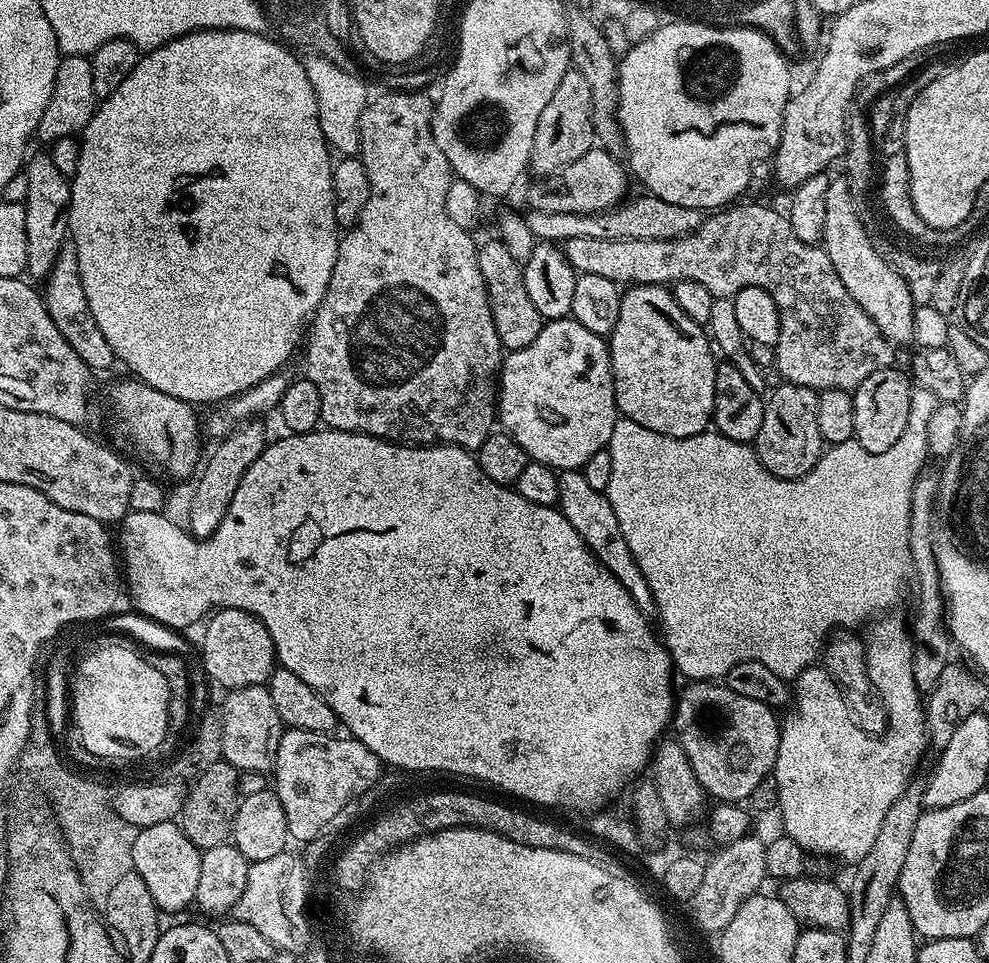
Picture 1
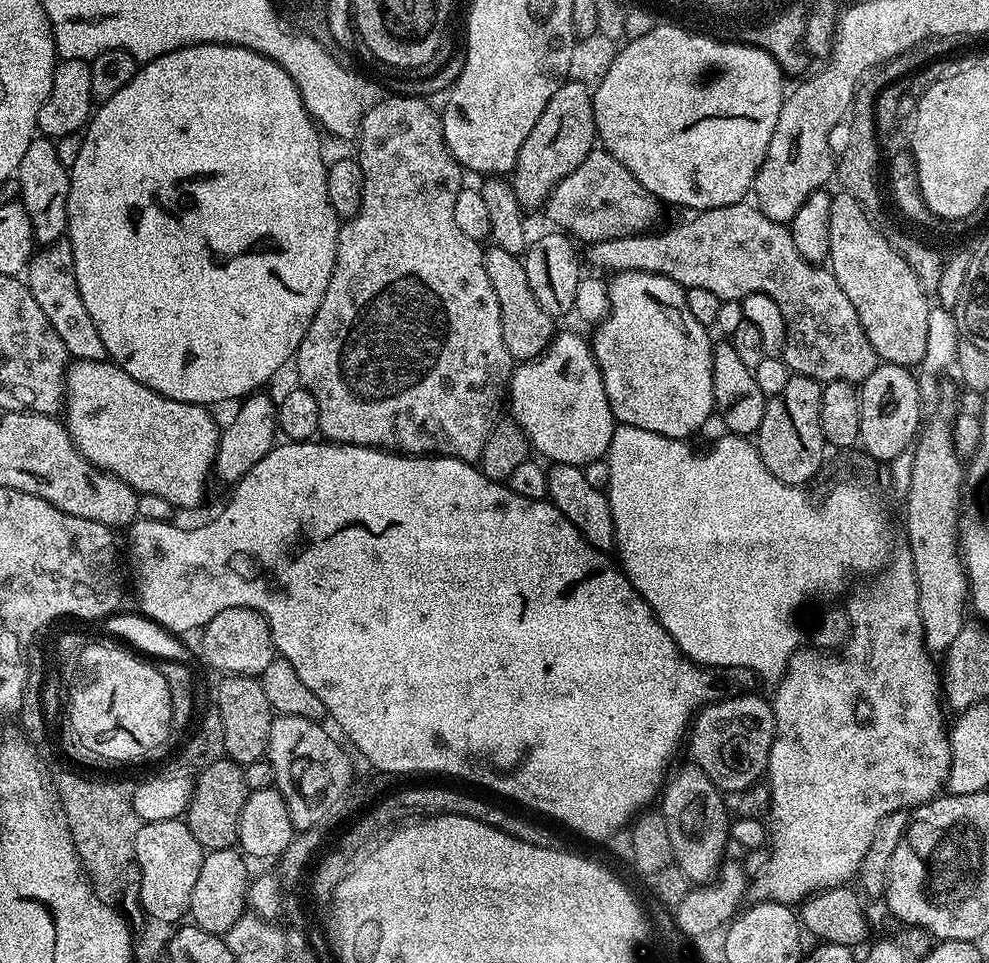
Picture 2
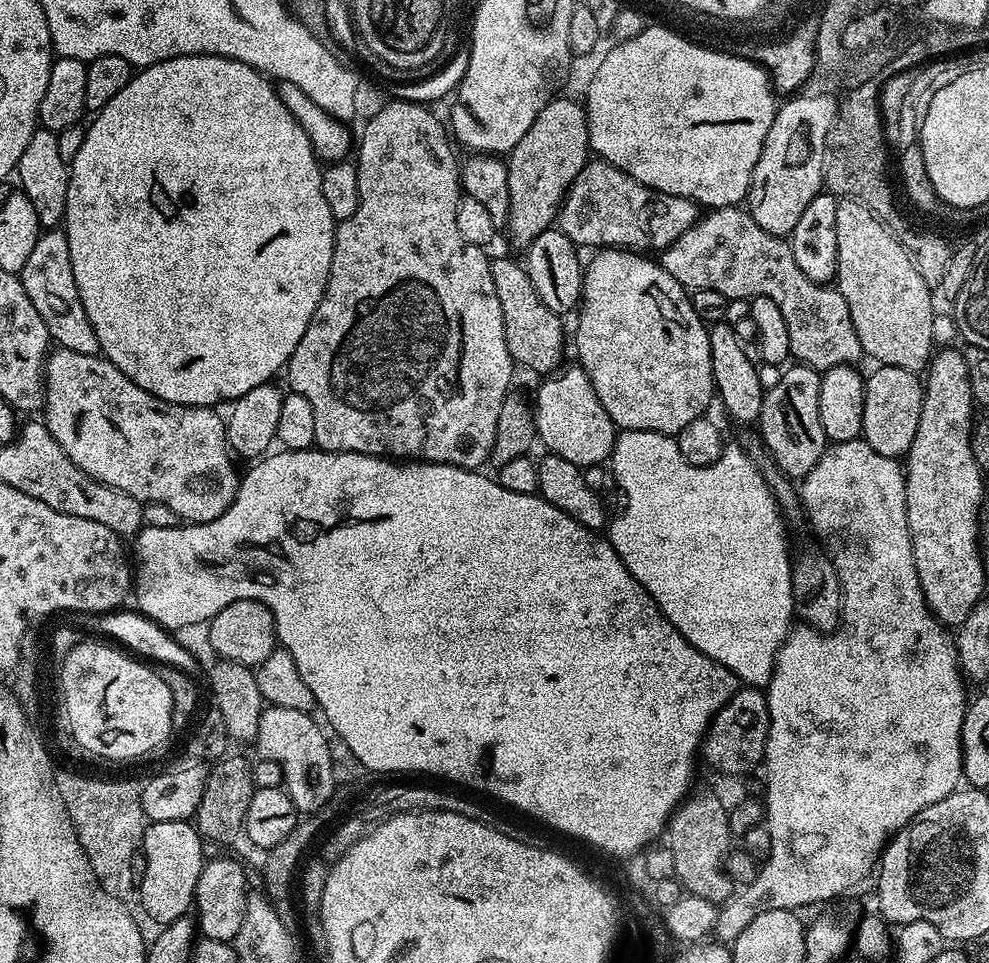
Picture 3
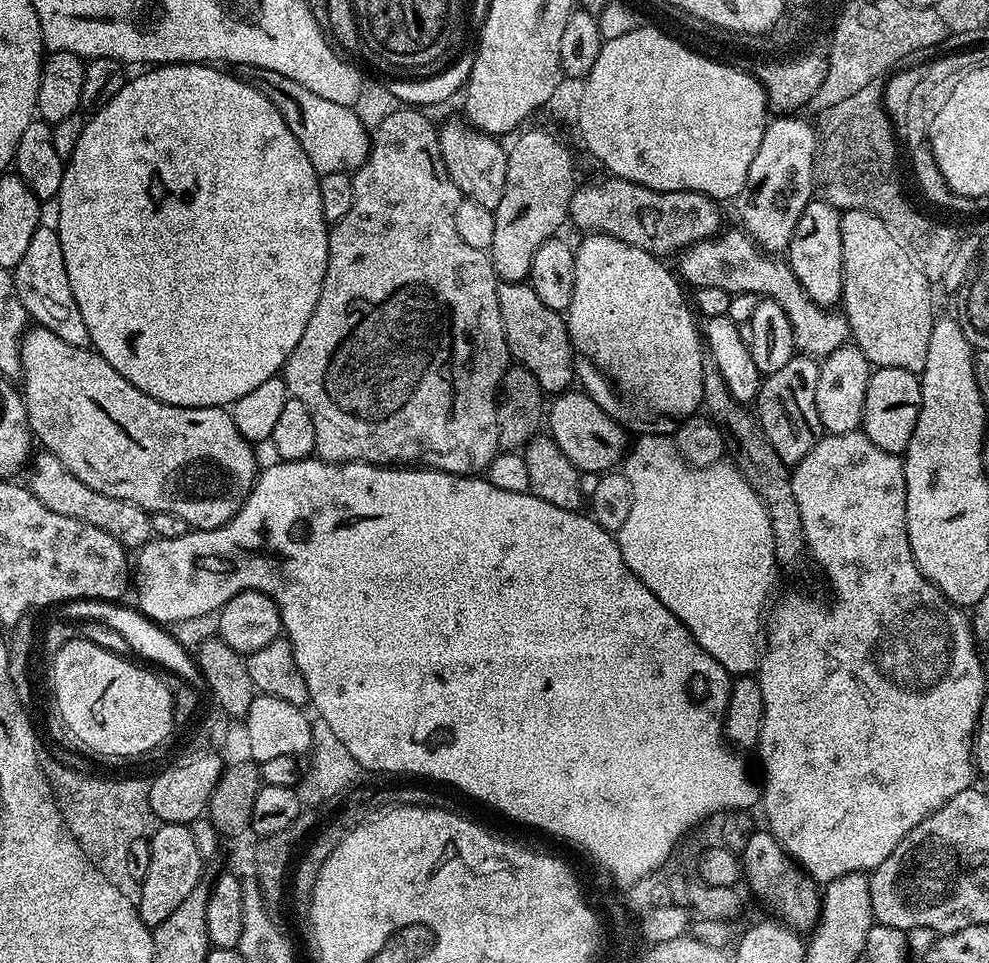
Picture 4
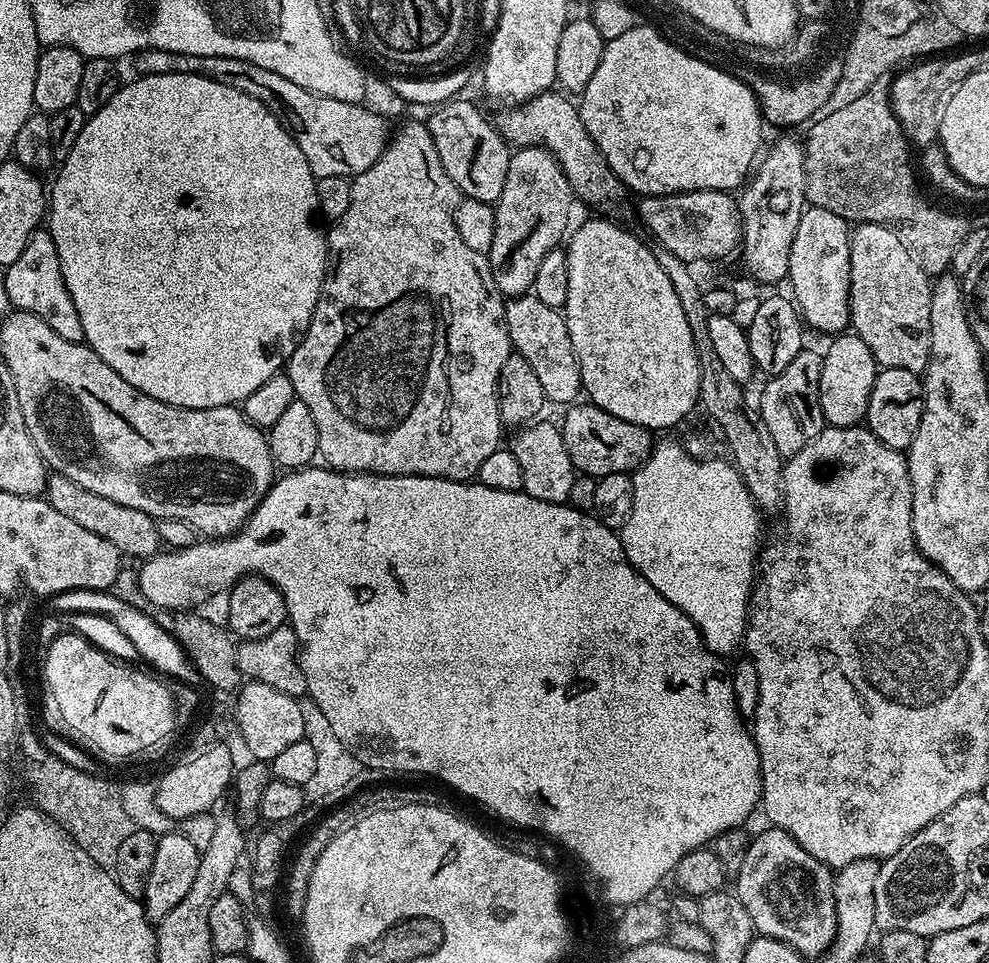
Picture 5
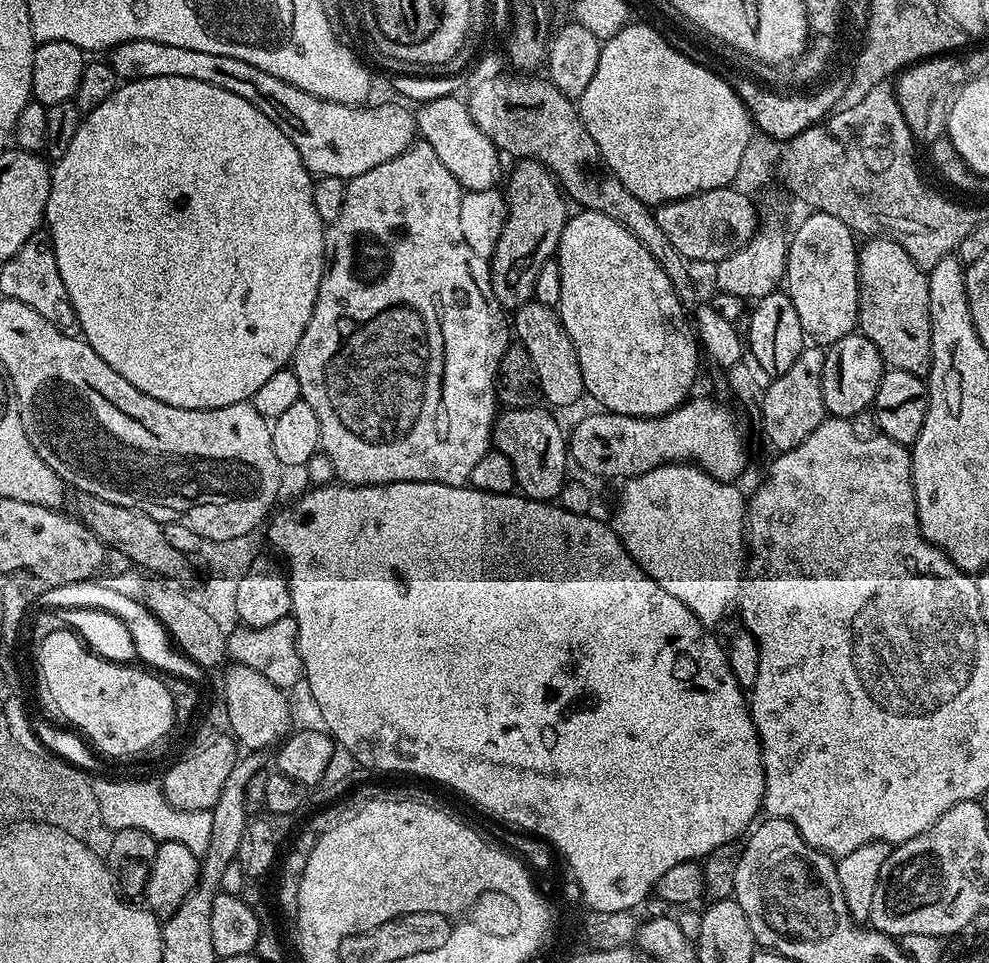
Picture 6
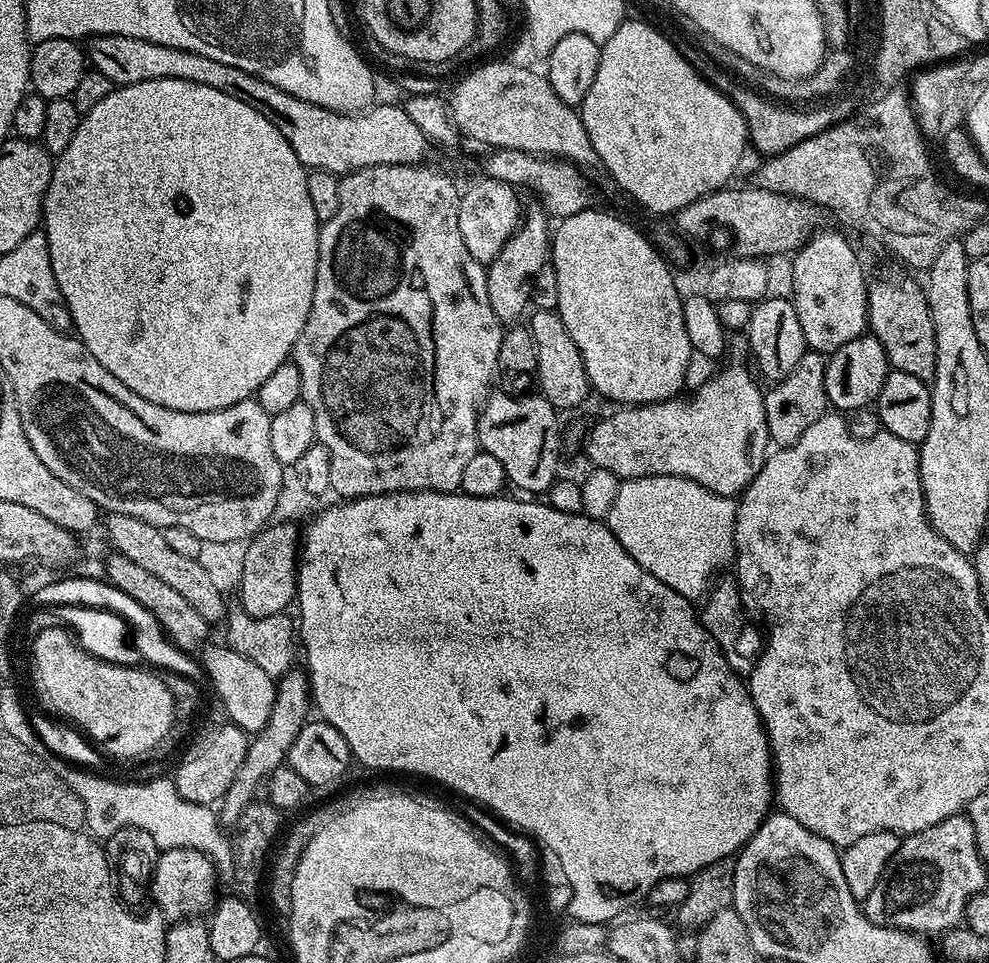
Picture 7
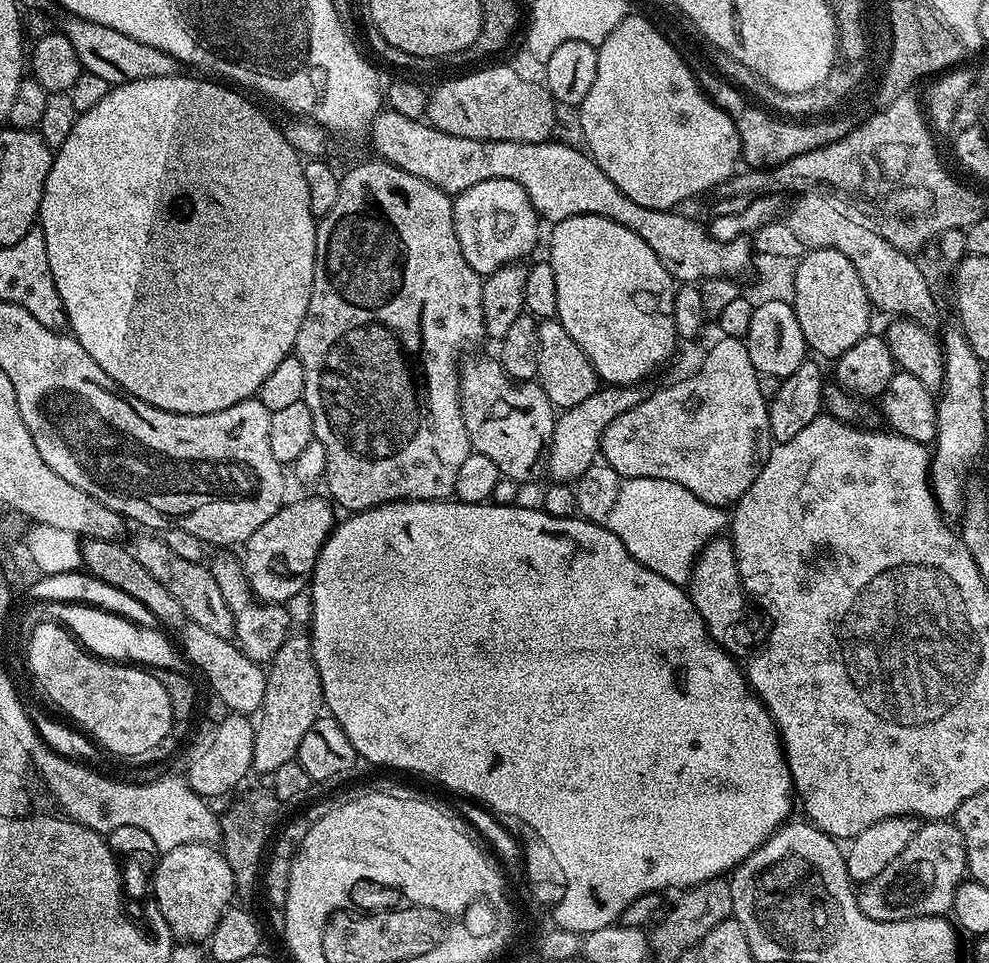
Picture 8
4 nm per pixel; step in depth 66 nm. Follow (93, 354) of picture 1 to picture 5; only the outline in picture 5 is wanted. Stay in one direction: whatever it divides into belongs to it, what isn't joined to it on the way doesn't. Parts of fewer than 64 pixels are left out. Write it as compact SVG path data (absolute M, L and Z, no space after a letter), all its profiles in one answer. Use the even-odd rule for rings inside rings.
M37 230L28 239L28 245L26 250L22 250L22 255L3 269L2 278L6 282L8 303L13 309L42 318L42 322L46 322L46 326L50 326L54 334L66 338L66 342L84 343L82 318L78 318L78 310L74 310L74 298L70 298L70 290L66 290L58 250L54 246L51 232Z

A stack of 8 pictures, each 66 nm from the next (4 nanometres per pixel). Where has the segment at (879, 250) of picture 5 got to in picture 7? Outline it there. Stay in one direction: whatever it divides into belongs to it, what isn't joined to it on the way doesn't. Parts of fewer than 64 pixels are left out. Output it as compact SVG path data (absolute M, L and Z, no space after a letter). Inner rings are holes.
M907 271L888 272L868 286L868 328L882 342L889 365L897 372L931 382L936 376L936 335L925 289Z

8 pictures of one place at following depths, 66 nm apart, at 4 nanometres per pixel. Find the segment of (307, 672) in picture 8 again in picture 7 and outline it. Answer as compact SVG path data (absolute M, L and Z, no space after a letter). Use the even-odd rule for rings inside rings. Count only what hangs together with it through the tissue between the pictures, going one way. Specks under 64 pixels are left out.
M293 670L279 677L274 698L274 710L270 710L270 718L264 729L249 739L246 758L242 758L242 767L234 774L234 782L230 782L226 794L218 801L218 815L221 824L234 826L242 818L246 806L257 799L256 791L261 791L274 769L281 767L288 759L290 746L294 746L294 738L298 738L298 730L310 719L310 685L303 671Z

